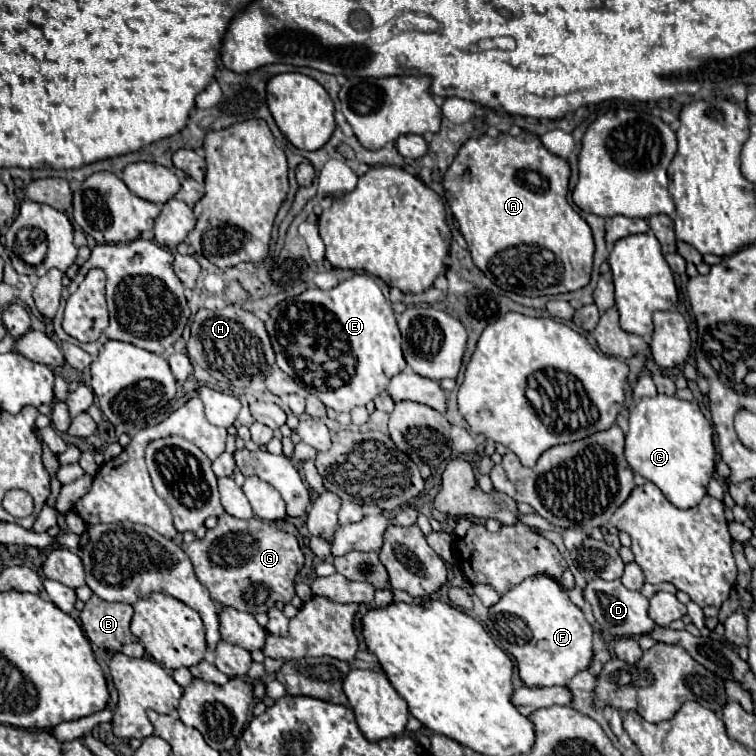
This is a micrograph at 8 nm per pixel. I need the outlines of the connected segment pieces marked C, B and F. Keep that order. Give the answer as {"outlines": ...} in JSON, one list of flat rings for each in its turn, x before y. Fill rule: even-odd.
{"outlines":[[[643,397,629,415,625,457,633,471,655,483,679,509,697,507,707,495,707,483,715,473,713,427,697,403,679,397]],[[91,595,79,619,87,639,109,653,117,653,123,643,137,641,129,629,133,607,127,603,107,603,97,595]],[[547,575,527,577,523,583,511,587,501,599,489,607,489,619,485,623,487,633,493,641,505,649,517,663,519,677,527,687,553,687,553,685,569,685,575,673,589,667,593,657,593,629,587,623,581,609,577,609,571,601,567,591]]]}

